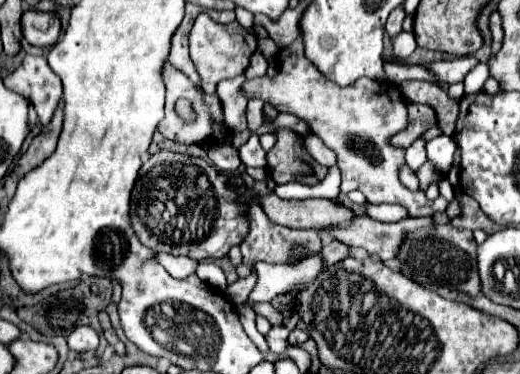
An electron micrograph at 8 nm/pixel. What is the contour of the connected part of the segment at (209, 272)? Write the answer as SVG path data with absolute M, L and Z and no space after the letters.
M213 261L199 263L197 265L197 275L199 275L199 279L203 279L205 283L209 283L211 287L215 287L219 291L227 289L227 277L225 277L223 269L217 263L213 263Z

